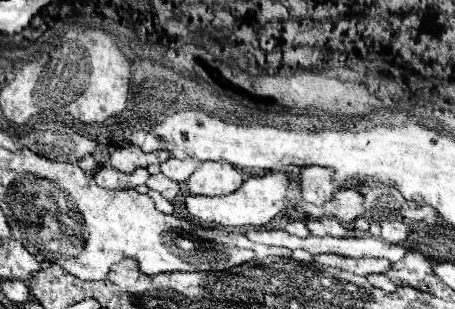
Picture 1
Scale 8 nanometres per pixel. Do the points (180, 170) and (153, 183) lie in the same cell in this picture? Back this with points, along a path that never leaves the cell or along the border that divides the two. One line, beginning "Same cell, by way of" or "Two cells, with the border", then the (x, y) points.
Two cells, with the border (161, 172), (163, 172), (167, 177), (173, 179), (173, 181), (176, 181), (180, 184)

